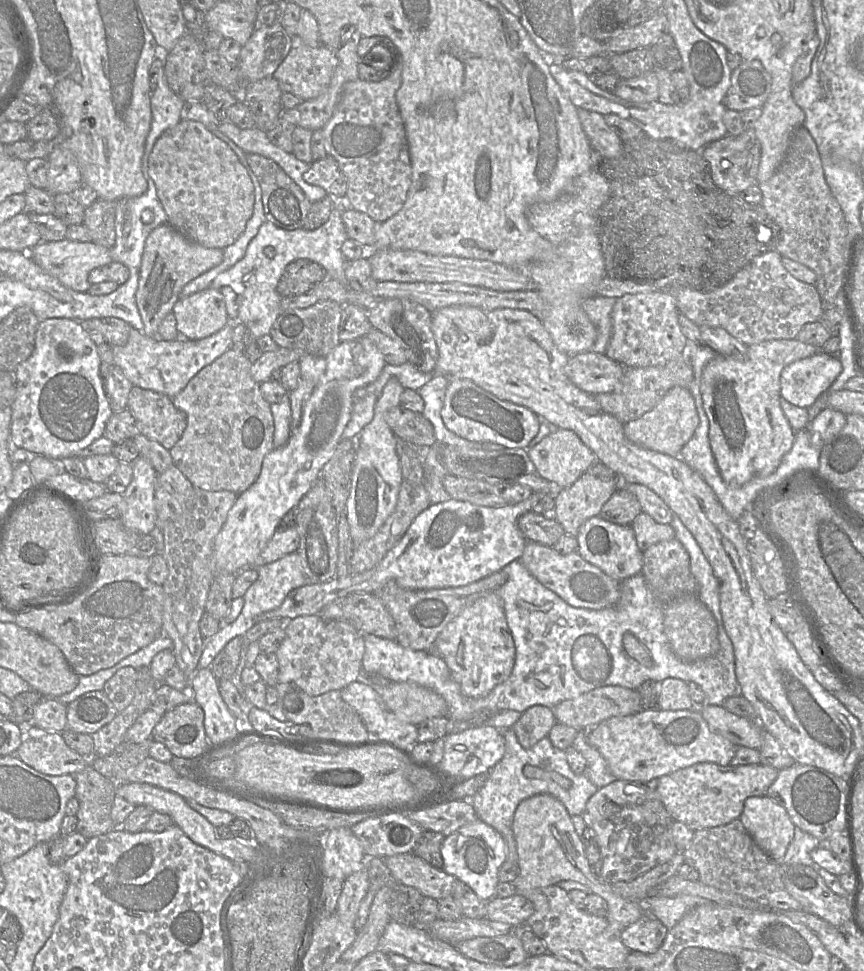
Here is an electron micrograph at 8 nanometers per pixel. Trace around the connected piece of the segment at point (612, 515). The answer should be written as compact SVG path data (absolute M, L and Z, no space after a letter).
M619 488L603 505L600 517L618 525L630 525L642 512L641 505L634 494Z

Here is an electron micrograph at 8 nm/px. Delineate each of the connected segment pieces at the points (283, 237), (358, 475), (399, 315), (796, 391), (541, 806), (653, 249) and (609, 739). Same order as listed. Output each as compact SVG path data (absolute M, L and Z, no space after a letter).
M336 199L328 220L320 227L307 230L284 230L269 221L265 221L258 233L252 238L245 255L229 269L218 274L210 287L220 290L224 286L231 287L240 297L237 321L246 325L253 341L270 333L277 316L282 312L282 297L277 293L277 284L289 263L306 258L320 264L327 276L347 284L344 272L345 258L341 251L343 242L348 238L342 221L342 211L348 208L346 199Z
M391 377L385 384L378 399L374 418L359 434L359 448L352 469L352 486L346 505L346 516L354 542L372 538L387 518L394 512L400 486L403 482L400 458L398 454L399 439L386 423L386 412L400 404L404 387L396 377Z
M405 298L384 299L366 312L374 328L394 339L403 348L409 363L421 372L434 372L438 347L431 328L432 312L423 305Z
M820 350L782 370L780 396L795 406L809 408L821 394L828 393L842 371L841 360Z
M538 794L523 800L514 813L512 832L519 867L519 874L513 881L516 891L543 888L572 880L587 886L589 892L606 900L606 919L613 928L622 931L645 915L643 902L622 898L610 884L594 875L584 853L582 837L576 833L571 816L557 798L550 794Z
M647 135L624 142L622 154L616 158L601 158L597 170L610 184L611 194L608 201L599 209L597 234L604 259L606 275L619 280L632 280L636 283L653 285L657 290L691 289L698 292L710 292L721 288L731 281L742 269L756 257L776 250L780 240L780 228L760 205L762 192L759 185L753 185L739 194L728 194L718 188L711 177L709 163L702 157L701 151L694 151L679 145L675 141L656 140Z
M695 706L692 709L677 711L651 708L628 716L611 717L588 730L587 742L603 756L616 780L646 784L652 779L658 779L697 763L710 762L722 766L730 765L739 746L712 732L697 708Z

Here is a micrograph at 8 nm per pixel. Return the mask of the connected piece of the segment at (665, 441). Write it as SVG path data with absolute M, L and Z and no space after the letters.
M675 386L650 411L624 424L624 434L629 441L643 448L679 457L698 425L699 416L692 394L688 388Z

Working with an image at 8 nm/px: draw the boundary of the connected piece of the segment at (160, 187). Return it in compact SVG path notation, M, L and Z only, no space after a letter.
M181 119L162 133L149 155L148 174L155 183L168 224L201 246L226 248L239 238L252 217L255 191L247 170L235 152L198 121Z

